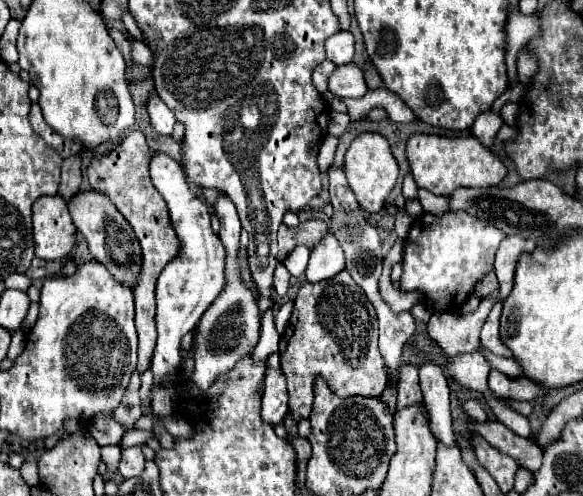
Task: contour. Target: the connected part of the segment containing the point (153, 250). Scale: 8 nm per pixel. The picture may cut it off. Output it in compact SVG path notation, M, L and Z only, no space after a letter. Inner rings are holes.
M130 130L126 132L118 146L102 156L94 156L88 164L88 180L94 190L106 190L110 194L110 200L116 204L116 208L124 214L124 218L130 222L140 248L142 248L142 274L138 274L138 286L134 286L134 298L136 298L136 330L138 330L138 372L144 372L150 368L152 352L156 346L156 326L154 326L154 308L156 308L156 280L158 274L164 270L166 262L170 258L178 256L178 236L174 234L174 228L170 226L170 212L166 210L164 198L158 194L154 184L150 182L150 148L146 144L142 130Z

